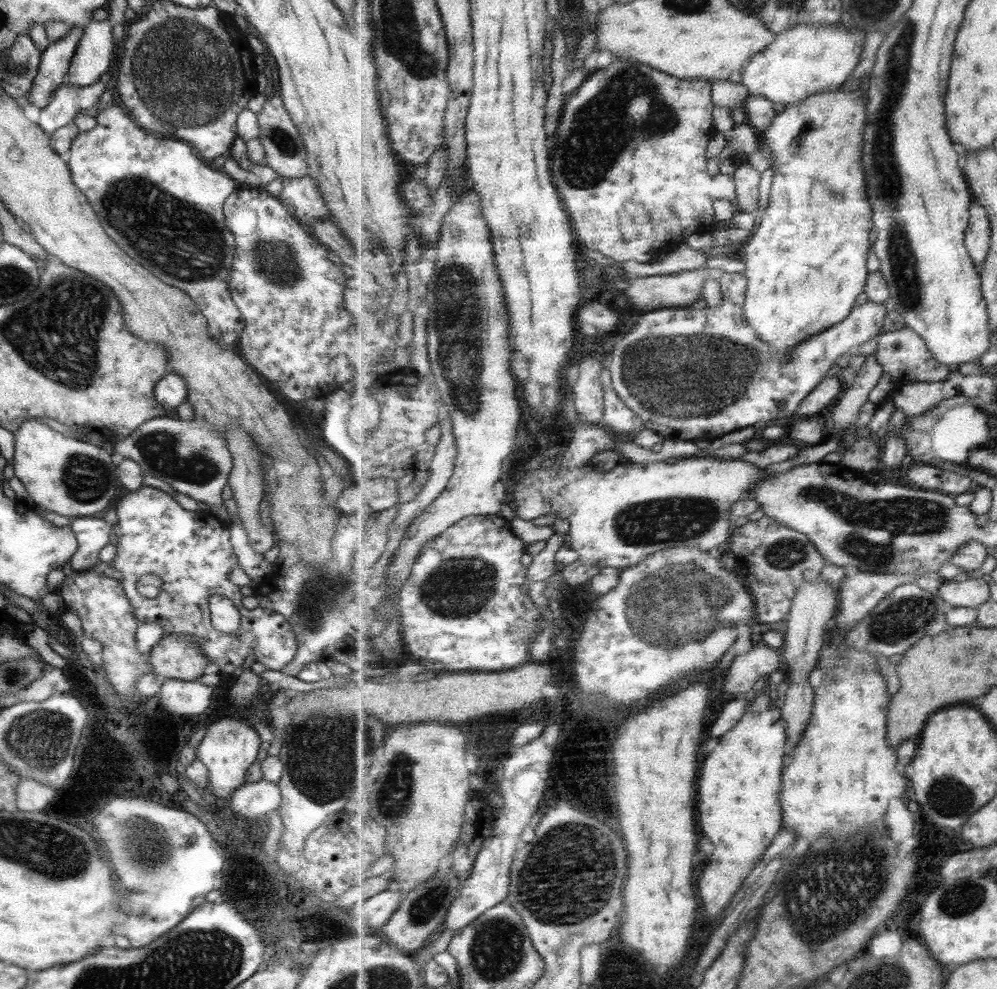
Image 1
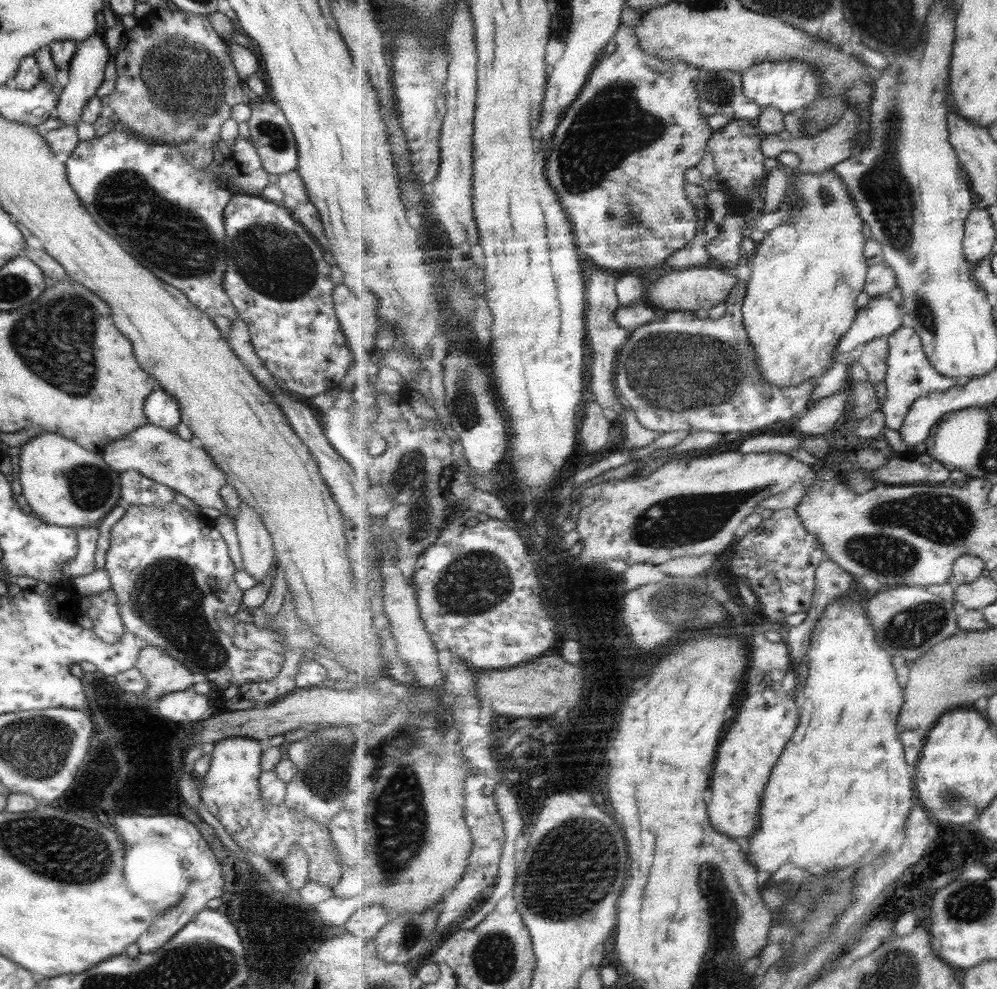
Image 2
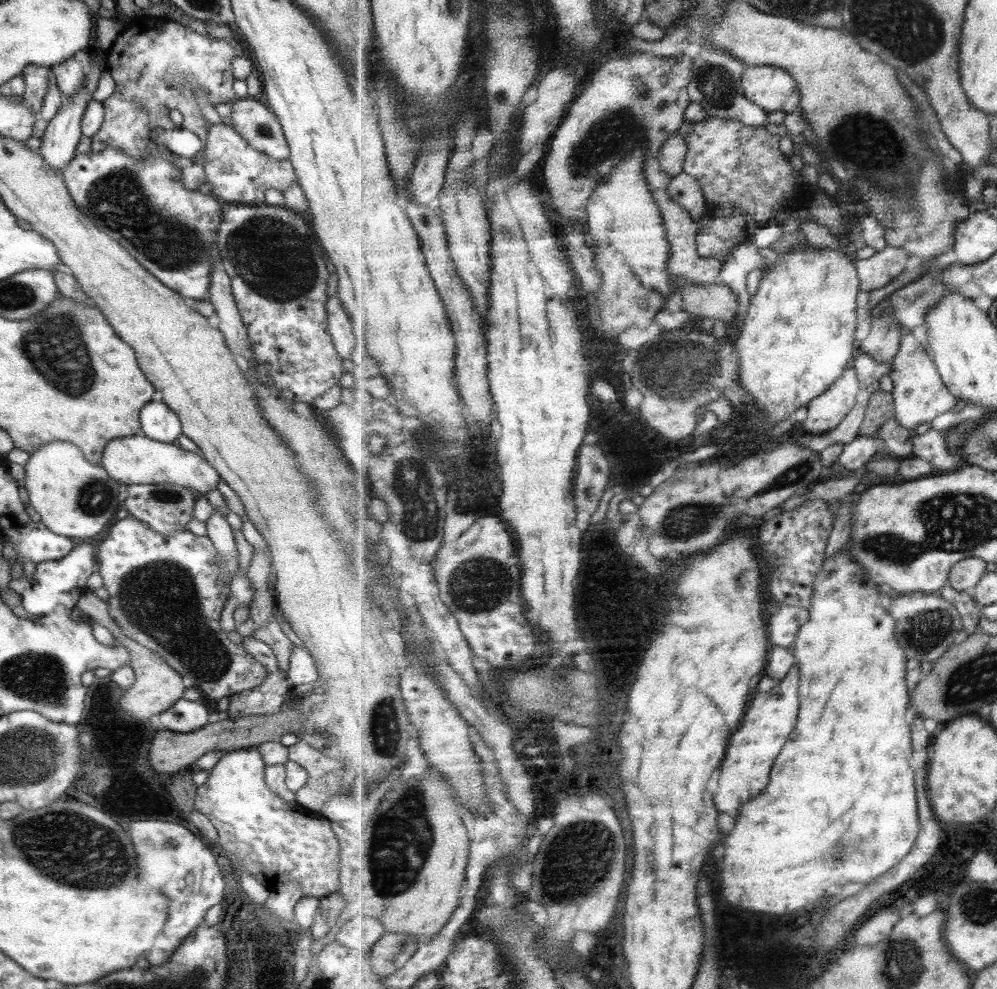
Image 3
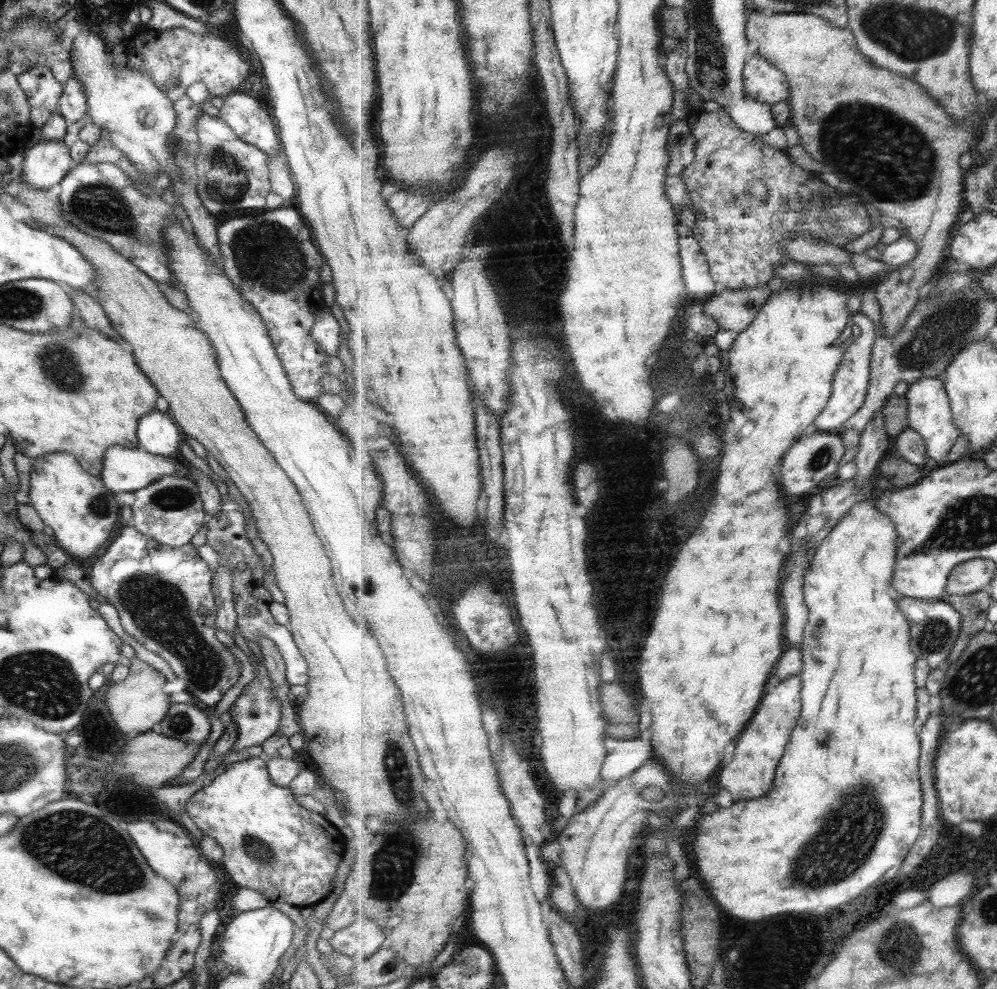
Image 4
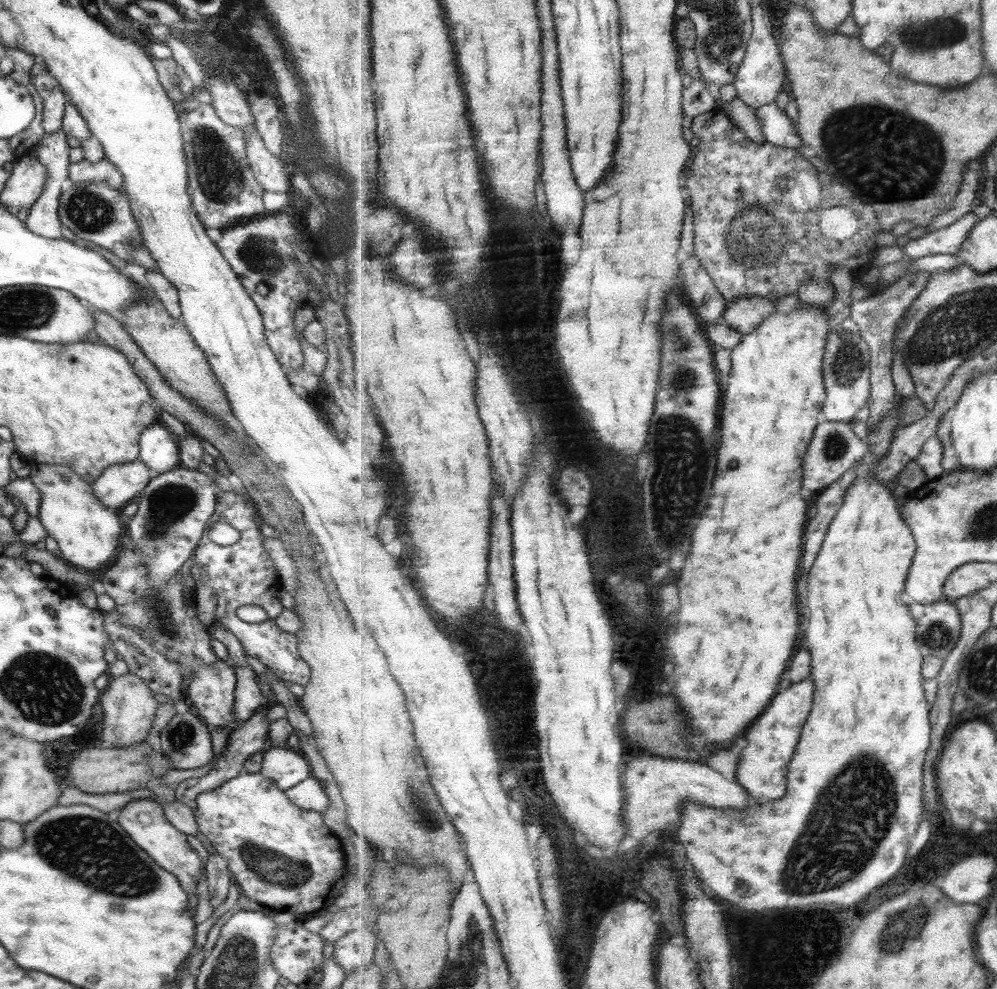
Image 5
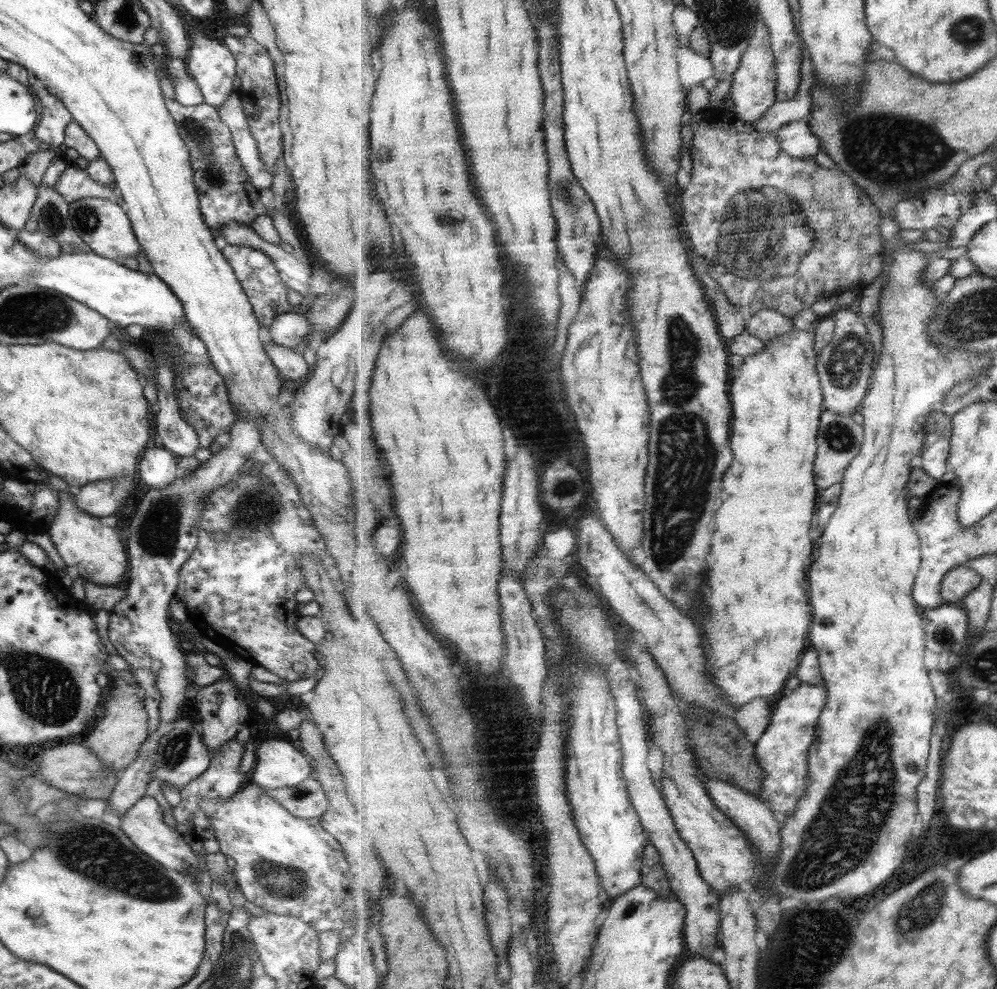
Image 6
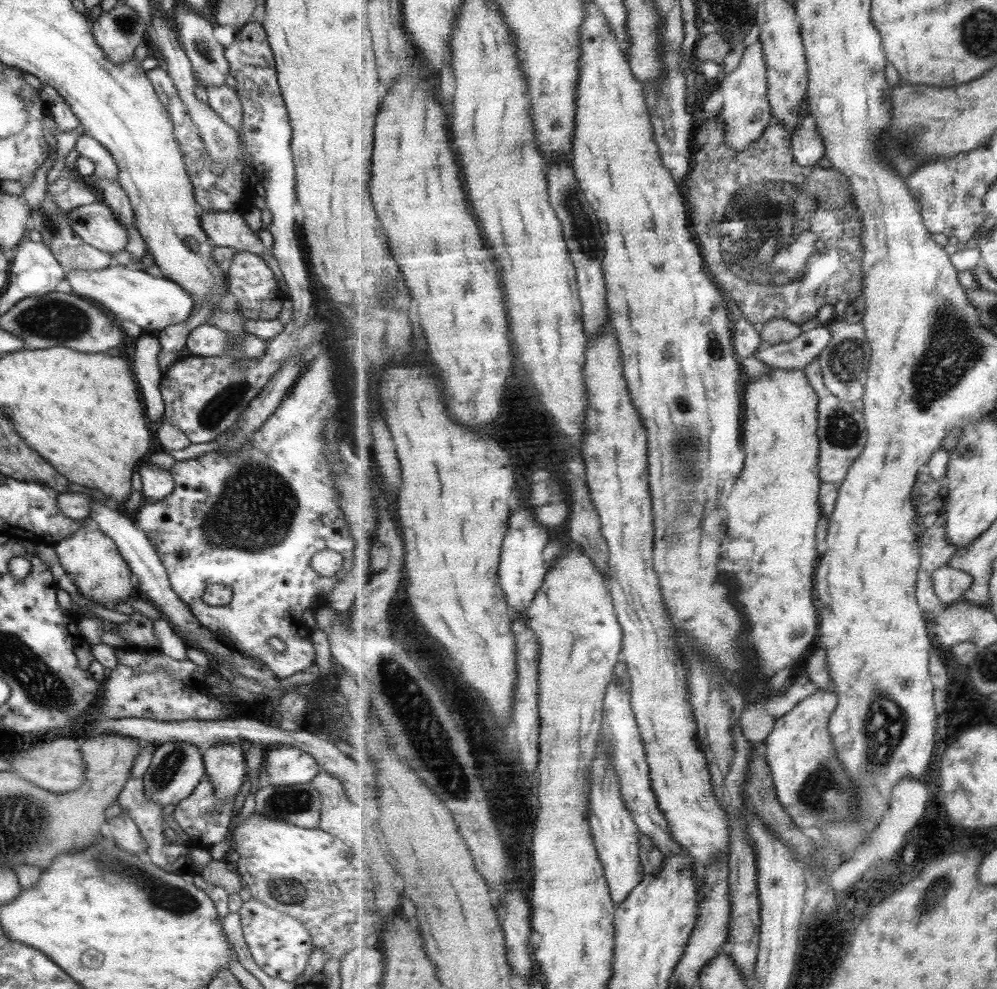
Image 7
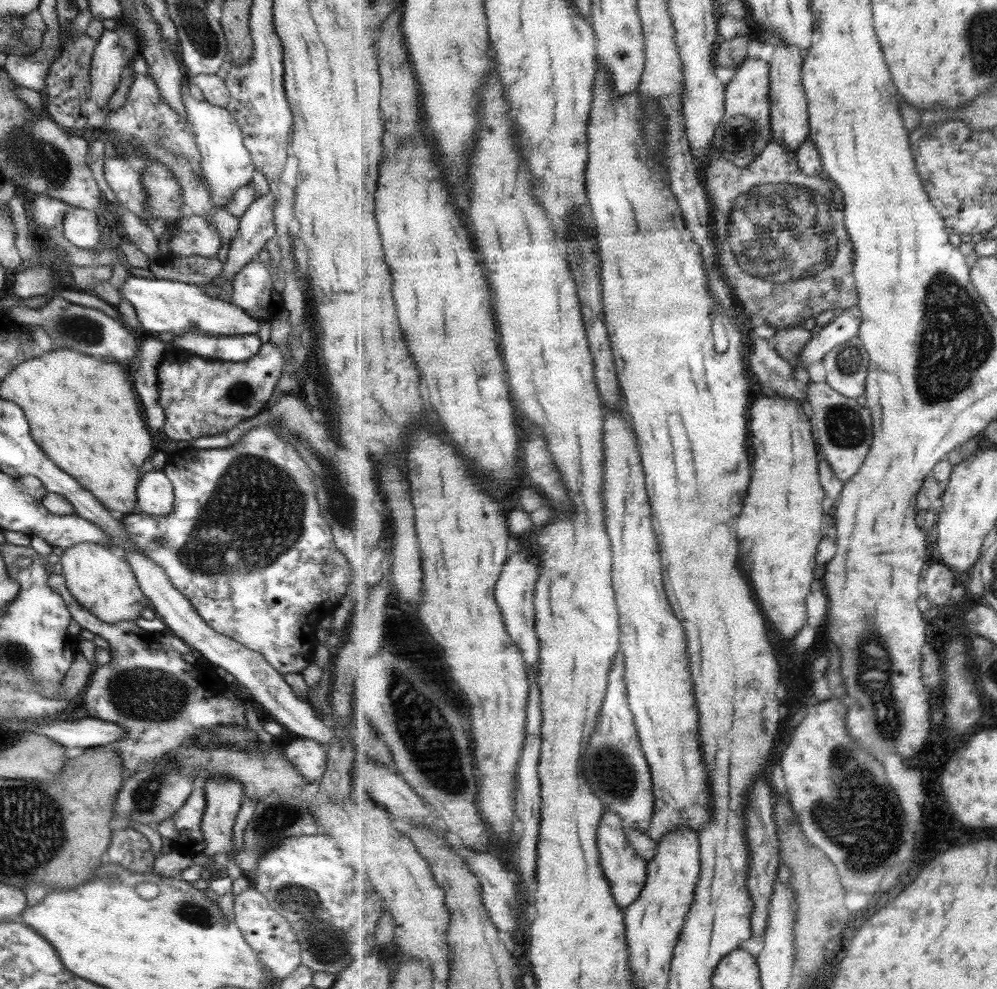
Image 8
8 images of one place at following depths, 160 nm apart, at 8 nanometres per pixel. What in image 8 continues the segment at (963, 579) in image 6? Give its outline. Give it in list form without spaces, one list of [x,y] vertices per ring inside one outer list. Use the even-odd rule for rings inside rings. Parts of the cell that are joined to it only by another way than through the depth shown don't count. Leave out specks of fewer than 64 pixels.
[[[938,562],[928,565],[923,576],[923,594],[932,603],[947,604],[953,588],[960,584],[957,574],[945,563]]]

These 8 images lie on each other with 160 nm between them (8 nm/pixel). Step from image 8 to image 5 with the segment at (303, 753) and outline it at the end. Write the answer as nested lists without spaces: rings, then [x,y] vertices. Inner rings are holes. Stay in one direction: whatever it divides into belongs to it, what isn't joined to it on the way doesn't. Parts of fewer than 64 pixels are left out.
[[[267,746],[261,754],[259,774],[273,780],[275,787],[283,792],[311,776],[308,761],[296,750]]]

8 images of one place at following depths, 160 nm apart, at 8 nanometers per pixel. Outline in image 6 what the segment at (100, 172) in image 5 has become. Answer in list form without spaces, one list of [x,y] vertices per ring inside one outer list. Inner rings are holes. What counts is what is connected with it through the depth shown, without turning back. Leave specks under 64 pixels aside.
[[[67,167],[58,178],[54,190],[66,203],[72,200],[84,199],[87,197],[99,197],[111,199],[114,187],[96,183],[83,169],[79,167]]]

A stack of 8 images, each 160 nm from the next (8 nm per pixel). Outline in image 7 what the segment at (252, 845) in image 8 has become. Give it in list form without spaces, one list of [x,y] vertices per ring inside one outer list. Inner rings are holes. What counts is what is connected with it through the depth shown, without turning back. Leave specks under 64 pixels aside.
[[[310,784],[265,786],[257,790],[254,810],[301,828],[315,828],[320,818],[321,795]]]

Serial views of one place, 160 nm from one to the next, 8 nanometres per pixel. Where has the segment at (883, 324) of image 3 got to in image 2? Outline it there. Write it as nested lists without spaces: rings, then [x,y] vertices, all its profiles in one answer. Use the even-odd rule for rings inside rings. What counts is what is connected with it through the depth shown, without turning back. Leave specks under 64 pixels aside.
[[[886,337],[877,338],[861,348],[857,362],[869,373],[869,381],[874,385],[886,380],[889,360],[889,341]]]

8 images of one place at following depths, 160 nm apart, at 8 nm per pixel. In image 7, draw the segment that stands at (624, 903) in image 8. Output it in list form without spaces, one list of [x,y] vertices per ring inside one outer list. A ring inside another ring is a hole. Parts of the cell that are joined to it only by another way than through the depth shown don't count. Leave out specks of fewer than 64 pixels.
[[[601,750],[593,761],[593,778],[591,778],[590,825],[599,858],[605,869],[610,893],[616,904],[622,903],[631,891],[644,879],[644,866],[640,859],[641,832],[634,816],[623,800],[622,786],[615,772],[614,764]]]

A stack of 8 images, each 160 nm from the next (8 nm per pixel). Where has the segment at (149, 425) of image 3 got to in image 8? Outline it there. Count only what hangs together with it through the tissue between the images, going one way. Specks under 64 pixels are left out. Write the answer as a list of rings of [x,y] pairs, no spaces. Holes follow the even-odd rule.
[[[159,470],[143,473],[136,486],[135,512],[147,516],[171,513],[174,501],[173,485]]]

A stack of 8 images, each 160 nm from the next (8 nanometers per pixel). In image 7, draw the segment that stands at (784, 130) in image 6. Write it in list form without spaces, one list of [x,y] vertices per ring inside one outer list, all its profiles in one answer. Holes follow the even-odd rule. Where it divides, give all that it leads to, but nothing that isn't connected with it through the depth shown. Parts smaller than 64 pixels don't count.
[[[797,127],[792,133],[792,151],[800,165],[810,167],[819,164],[826,156],[826,146],[822,134],[814,130]]]

